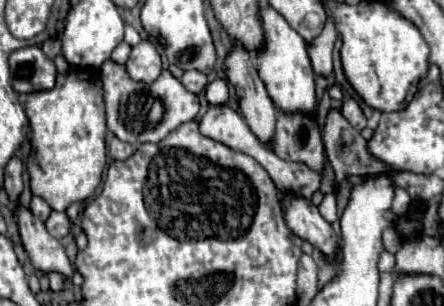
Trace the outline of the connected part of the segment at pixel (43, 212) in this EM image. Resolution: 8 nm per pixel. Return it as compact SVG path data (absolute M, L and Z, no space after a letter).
M33 196L33 200L31 200L31 212L39 218L39 220L47 220L49 218L49 212L51 212L51 208L49 208L49 204L43 200L43 198L39 198L39 196Z

